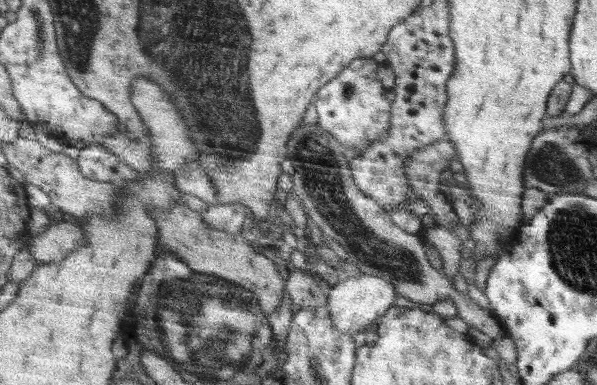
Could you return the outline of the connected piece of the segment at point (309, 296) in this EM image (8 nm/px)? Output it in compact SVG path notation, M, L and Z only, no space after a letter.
M300 269L290 270L285 280L286 296L302 308L325 306L326 294L318 286L310 286L310 274Z

